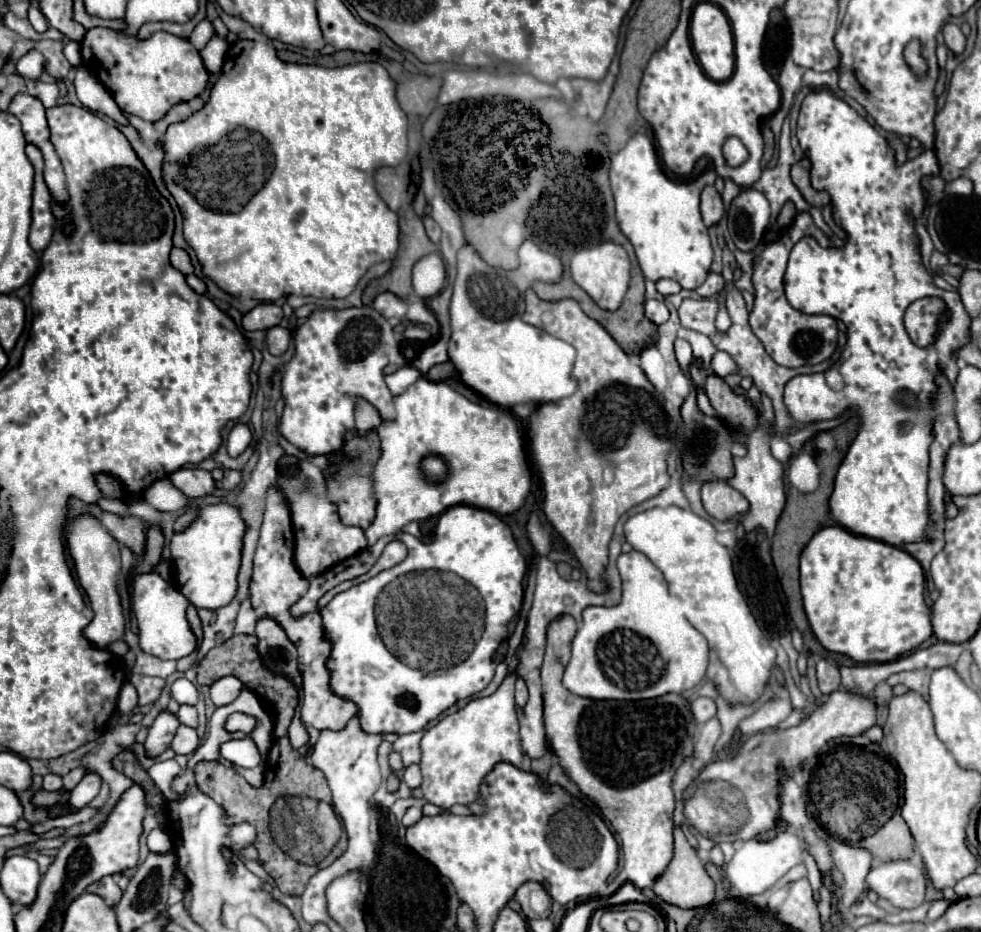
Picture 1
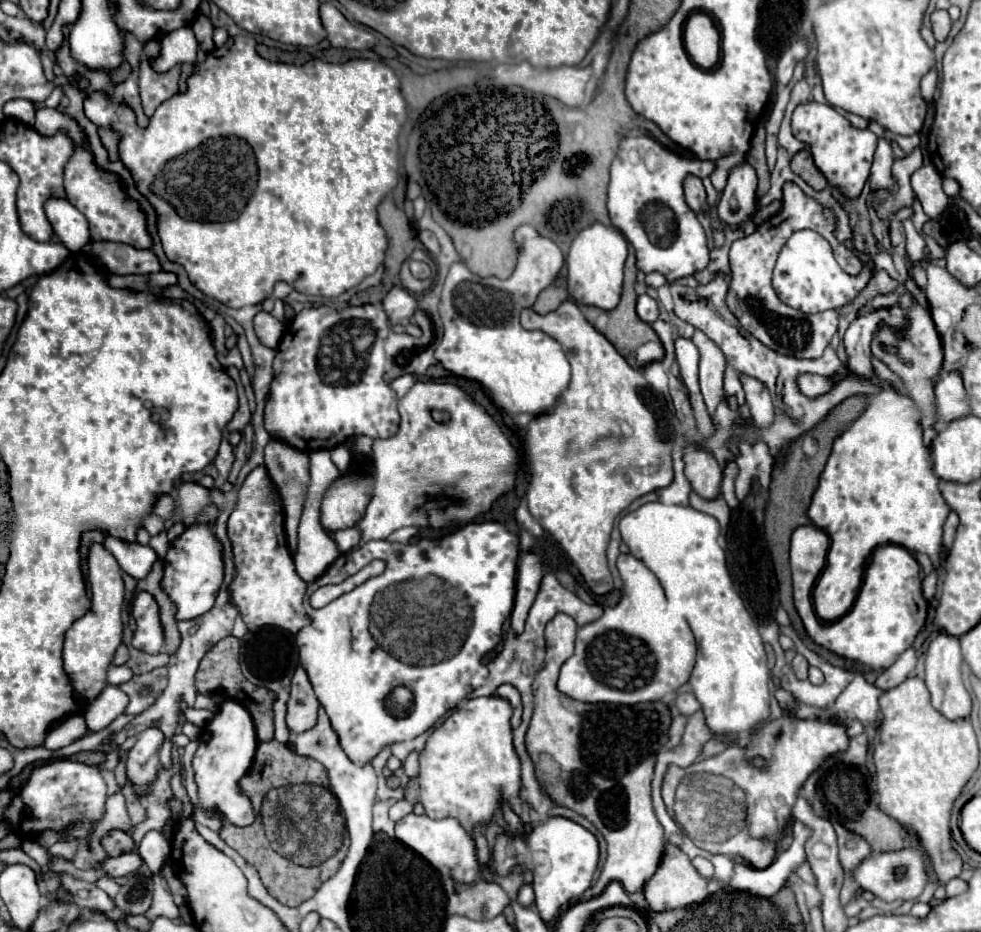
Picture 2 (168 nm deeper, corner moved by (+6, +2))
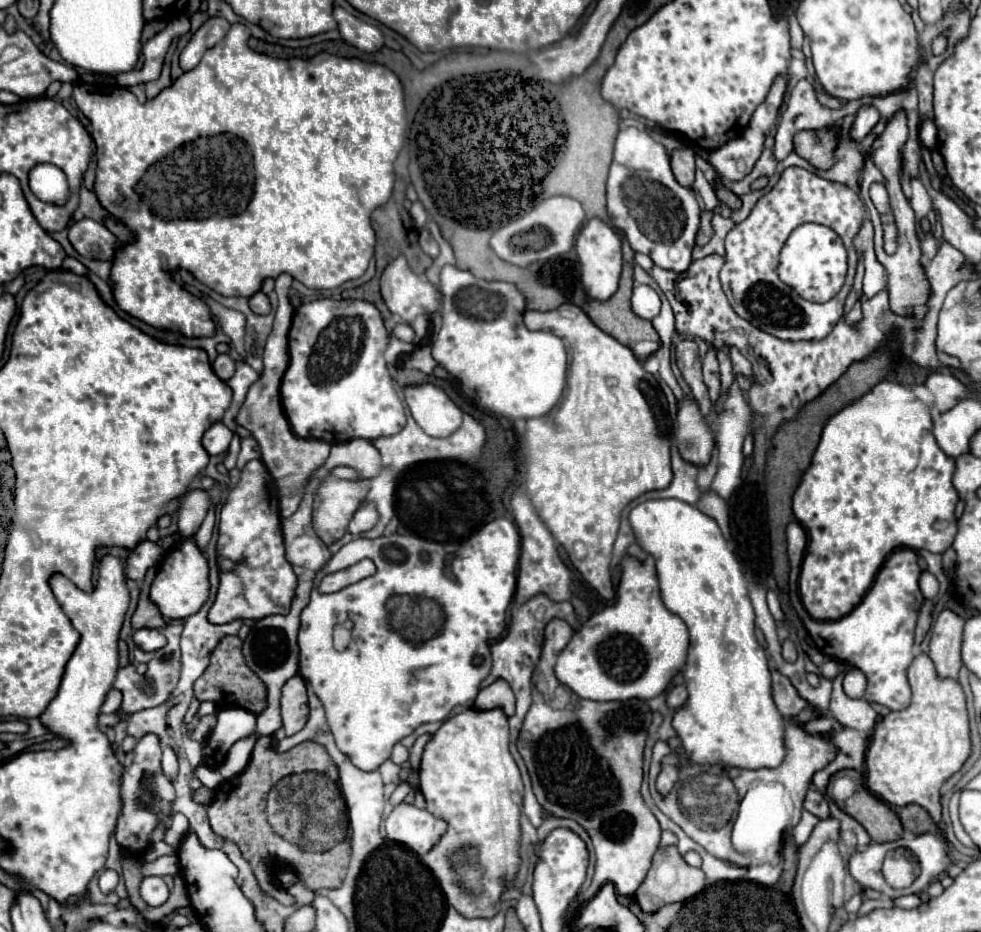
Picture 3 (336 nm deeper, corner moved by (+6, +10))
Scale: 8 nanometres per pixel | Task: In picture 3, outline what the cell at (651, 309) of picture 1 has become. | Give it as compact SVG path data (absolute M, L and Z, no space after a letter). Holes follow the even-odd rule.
M637 286L633 290L633 296L631 296L631 306L633 306L633 312L641 318L655 318L661 310L661 300L657 296L657 292L649 286Z

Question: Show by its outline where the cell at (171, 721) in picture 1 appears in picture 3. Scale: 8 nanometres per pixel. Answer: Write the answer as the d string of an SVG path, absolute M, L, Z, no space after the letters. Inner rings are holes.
M145 734L137 740L137 746L127 754L131 764L125 768L123 784L121 784L121 798L123 810L117 820L117 842L129 854L143 854L151 844L151 832L157 822L171 814L169 806L175 798L175 790L171 780L161 770L161 742L155 734Z

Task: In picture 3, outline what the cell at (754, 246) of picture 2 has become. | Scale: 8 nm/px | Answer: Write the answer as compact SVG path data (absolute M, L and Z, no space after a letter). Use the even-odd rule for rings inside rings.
M787 168L779 182L759 198L749 218L733 226L725 240L725 266L721 268L721 284L735 312L757 326L759 330L781 340L821 340L843 316L845 298L853 286L857 270L857 250L853 248L853 236L857 234L865 218L865 206L853 188L823 180L803 168ZM805 222L819 222L835 230L849 254L849 272L841 292L829 302L815 304L803 300L797 292L785 286L777 276L779 252L787 236Z

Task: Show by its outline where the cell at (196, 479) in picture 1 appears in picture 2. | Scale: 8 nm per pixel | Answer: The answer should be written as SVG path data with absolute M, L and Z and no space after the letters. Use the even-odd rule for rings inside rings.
M181 484L181 486L177 486L177 496L179 496L179 508L183 512L183 524L185 526L195 524L201 510L211 504L209 490L199 486L199 484Z

